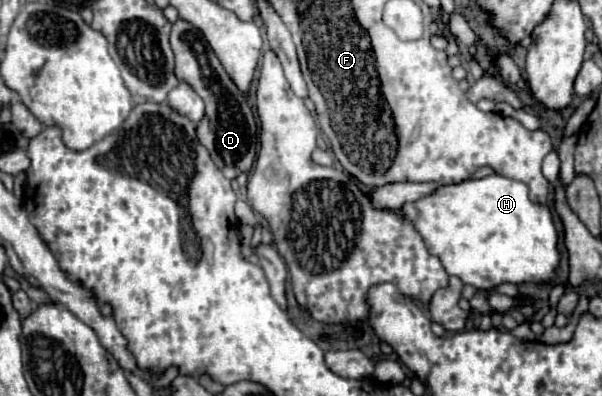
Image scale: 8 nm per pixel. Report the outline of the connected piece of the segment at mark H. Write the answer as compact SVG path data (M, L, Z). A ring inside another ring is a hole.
M486 175L482 179L464 179L452 185L440 185L430 195L402 205L402 215L422 235L428 251L438 255L448 275L460 277L466 285L476 289L492 289L502 283L526 283L526 281L550 281L560 261L556 249L558 233L548 207L530 203L528 187L520 181L504 175Z

